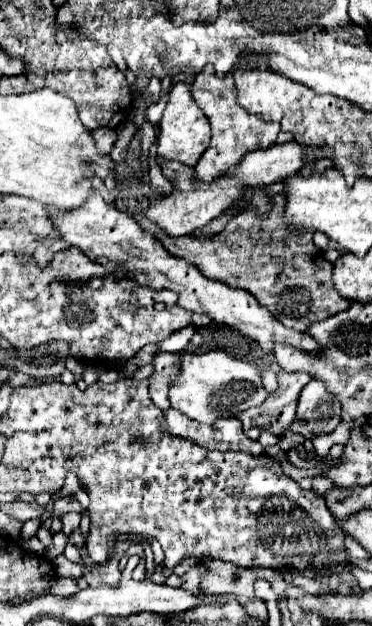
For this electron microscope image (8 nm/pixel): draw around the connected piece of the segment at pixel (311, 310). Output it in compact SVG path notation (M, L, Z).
M281 191L275 195L275 203L279 207L271 211L269 219L261 219L255 211L247 215L239 215L239 231L221 231L211 237L177 237L171 239L157 225L153 225L143 215L135 215L137 223L149 231L159 231L161 241L171 241L173 247L165 247L171 255L191 261L199 267L199 271L213 279L227 283L229 287L239 287L249 291L261 305L265 305L273 315L279 315L279 321L285 327L293 327L297 331L307 331L315 321L323 321L331 315L345 311L351 301L337 295L331 273L333 265L325 259L325 253L319 249L317 263L317 247L313 243L313 231L305 235L285 235L281 231L281 207L285 207L285 195Z

